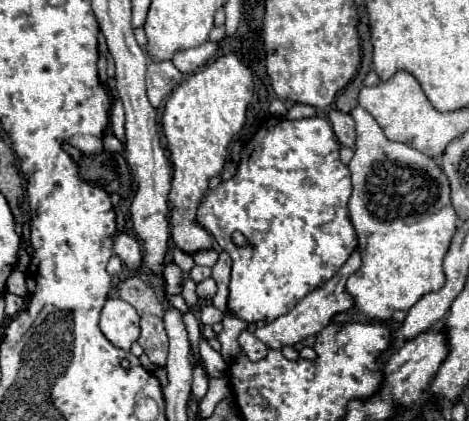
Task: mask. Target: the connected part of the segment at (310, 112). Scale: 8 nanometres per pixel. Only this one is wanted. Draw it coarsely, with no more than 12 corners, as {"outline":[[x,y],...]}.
{"outline":[[296,103],[288,111],[288,119],[314,117],[312,105]]}

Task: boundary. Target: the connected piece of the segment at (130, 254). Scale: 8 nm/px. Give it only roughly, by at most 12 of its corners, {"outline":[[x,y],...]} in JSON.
{"outline":[[130,235],[114,239],[114,253],[134,271],[144,265],[140,243]]}

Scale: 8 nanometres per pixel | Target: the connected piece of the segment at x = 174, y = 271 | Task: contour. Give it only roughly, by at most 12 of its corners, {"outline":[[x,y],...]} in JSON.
{"outline":[[178,265],[164,269],[166,289],[170,293],[180,293],[180,273]]}

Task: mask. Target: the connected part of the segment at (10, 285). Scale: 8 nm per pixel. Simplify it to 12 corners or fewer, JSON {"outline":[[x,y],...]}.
{"outline":[[12,271],[6,289],[14,295],[26,297],[26,275]]}

